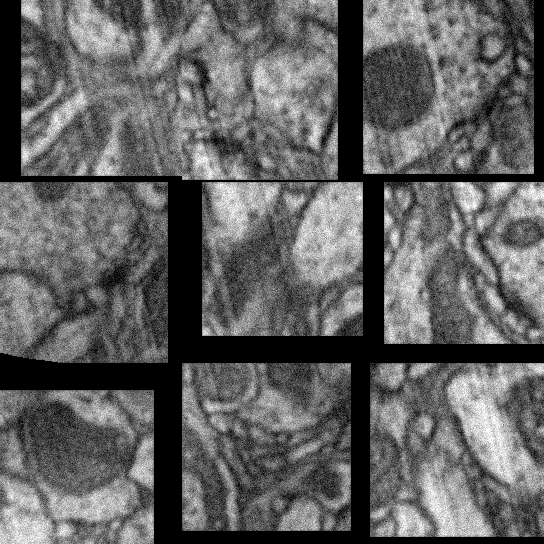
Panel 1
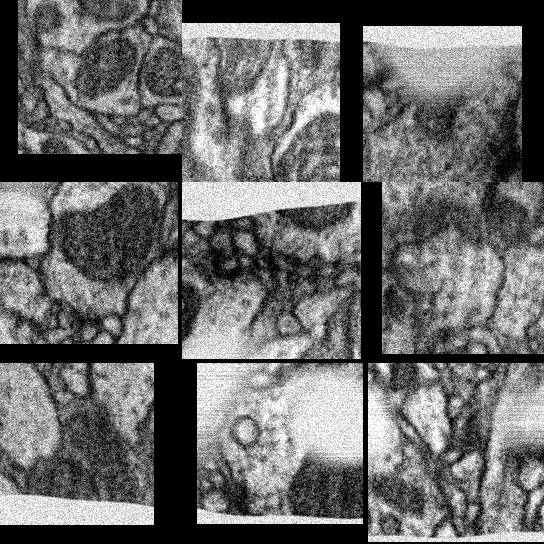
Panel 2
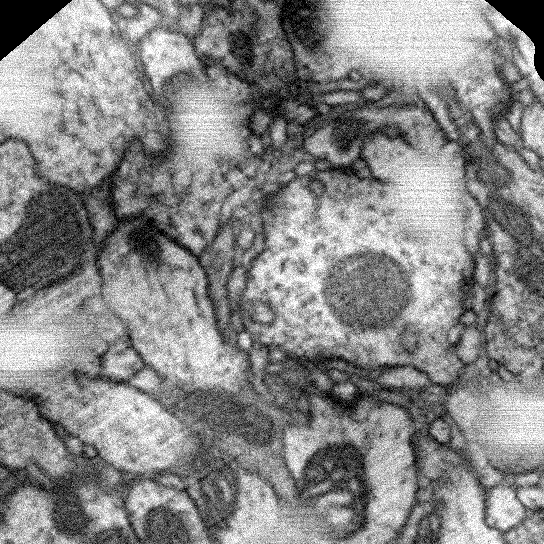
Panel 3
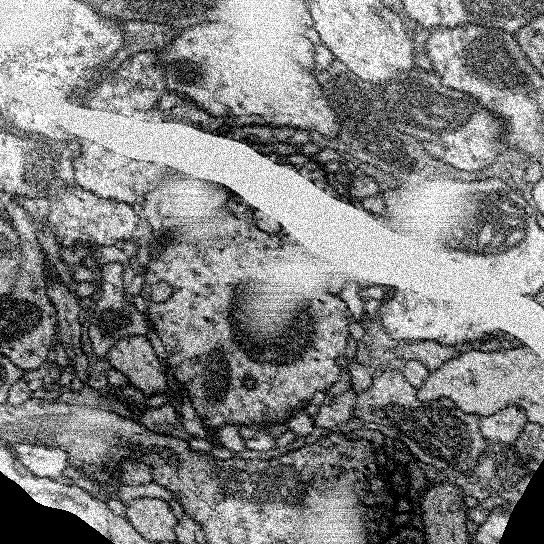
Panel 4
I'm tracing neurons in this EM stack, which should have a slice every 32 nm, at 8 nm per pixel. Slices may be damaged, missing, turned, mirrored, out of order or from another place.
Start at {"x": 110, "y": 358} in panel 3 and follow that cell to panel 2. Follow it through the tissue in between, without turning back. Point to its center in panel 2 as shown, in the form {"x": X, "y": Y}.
{"x": 75, "y": 373}

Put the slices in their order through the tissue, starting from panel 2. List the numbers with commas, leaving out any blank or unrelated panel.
2, 4, 1, 3

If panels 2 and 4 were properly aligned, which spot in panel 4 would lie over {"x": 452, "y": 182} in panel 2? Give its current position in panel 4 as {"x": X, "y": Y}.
{"x": 43, "y": 79}

